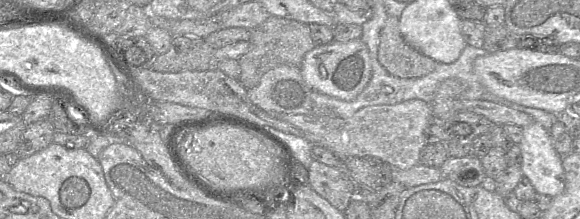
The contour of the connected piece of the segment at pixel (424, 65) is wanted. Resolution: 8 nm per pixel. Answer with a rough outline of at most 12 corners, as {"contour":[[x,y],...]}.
{"contour":[[388,16],[378,61],[399,78],[420,78],[437,62],[408,45]]}

